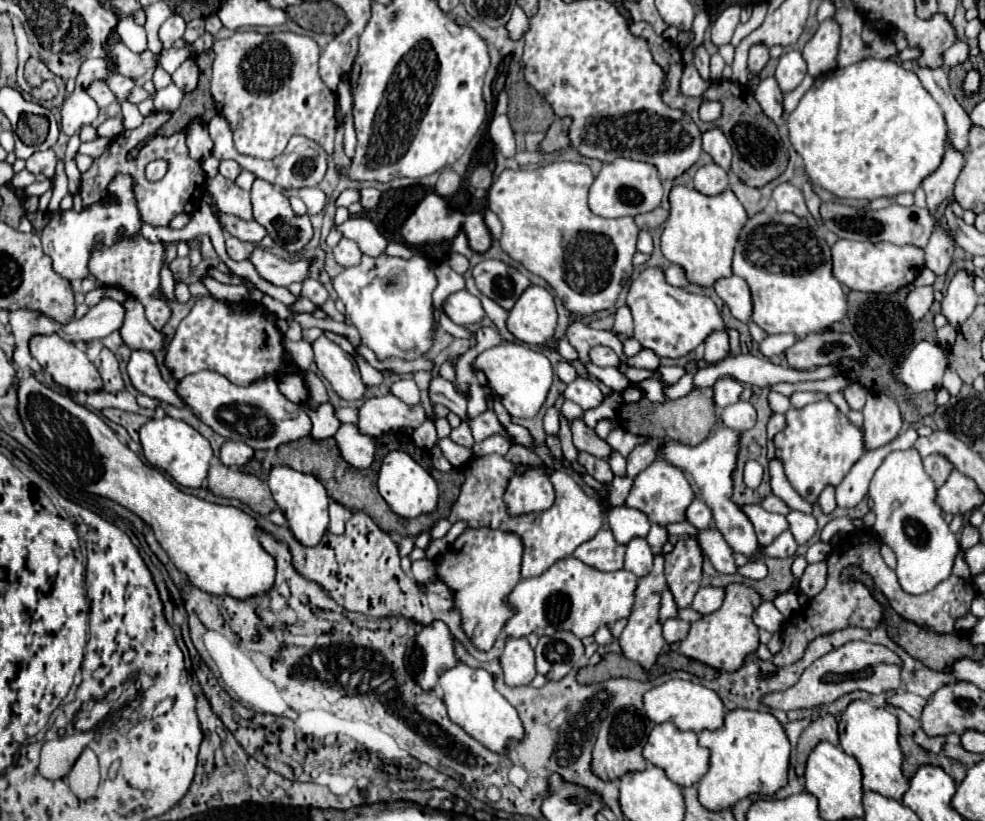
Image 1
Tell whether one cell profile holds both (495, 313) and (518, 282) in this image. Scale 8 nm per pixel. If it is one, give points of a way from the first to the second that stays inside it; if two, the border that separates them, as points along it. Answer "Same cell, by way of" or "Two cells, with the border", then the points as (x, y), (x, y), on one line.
Two cells, with the border (474, 288), (478, 289), (486, 298), (493, 300), (494, 302), (496, 302), (496, 304), (499, 304), (502, 308), (504, 308), (504, 310), (508, 311)

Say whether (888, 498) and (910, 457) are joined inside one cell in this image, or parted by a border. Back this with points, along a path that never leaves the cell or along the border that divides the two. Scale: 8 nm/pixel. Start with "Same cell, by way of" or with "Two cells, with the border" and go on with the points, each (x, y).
Same cell, by way of (888, 496)

